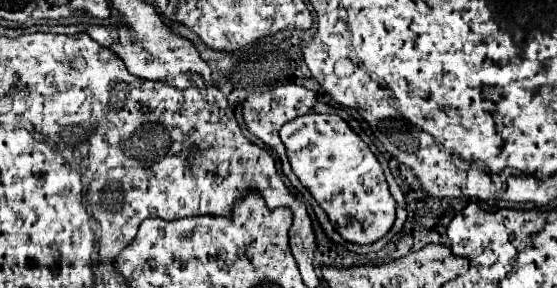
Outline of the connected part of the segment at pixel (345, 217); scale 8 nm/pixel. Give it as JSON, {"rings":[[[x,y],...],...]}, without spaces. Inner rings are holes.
{"rings":[[[310,114],[294,118],[292,122],[286,122],[280,128],[280,138],[286,146],[292,172],[298,176],[302,186],[306,186],[306,190],[314,196],[318,206],[328,214],[332,226],[344,240],[352,244],[372,244],[392,228],[396,218],[396,202],[388,190],[382,166],[370,152],[370,148],[360,140],[360,136],[340,116]]]}

